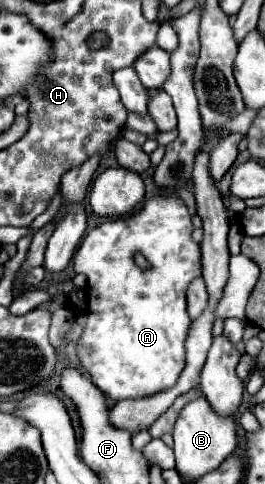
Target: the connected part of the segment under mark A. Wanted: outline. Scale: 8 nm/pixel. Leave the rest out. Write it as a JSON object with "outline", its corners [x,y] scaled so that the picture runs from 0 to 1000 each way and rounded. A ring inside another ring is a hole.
{"outline":[[[668,403],[577,407],[540,424],[532,436],[464,452],[396,457],[336,477],[275,527],[283,560],[328,568],[328,667],[291,709],[291,738],[343,775],[343,787],[419,829],[608,812],[608,804],[660,795],[675,771],[691,767],[698,700],[721,663],[706,651],[706,593],[736,572],[758,568],[758,519],[721,481],[721,448],[698,419]],[[509,523],[547,523],[555,539],[570,543],[562,560],[540,560],[502,543]]]}

